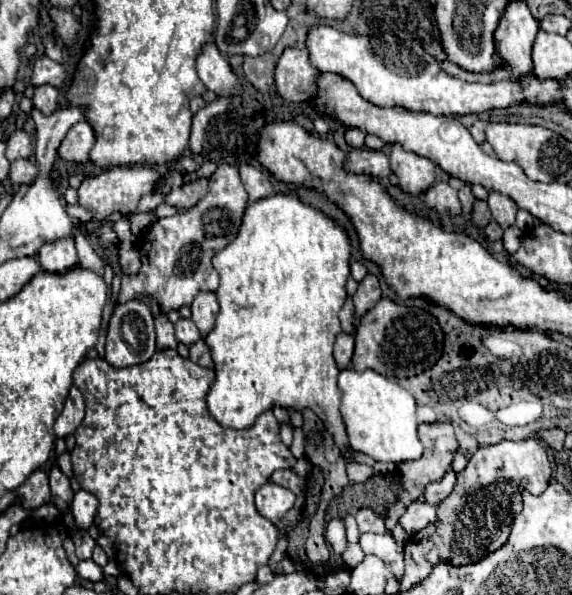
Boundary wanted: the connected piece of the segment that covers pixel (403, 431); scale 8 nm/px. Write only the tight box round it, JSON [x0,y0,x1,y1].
[338,369,424,463]

